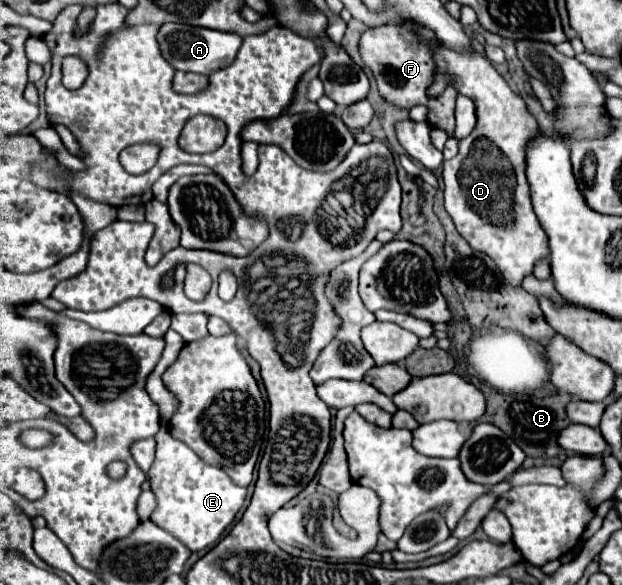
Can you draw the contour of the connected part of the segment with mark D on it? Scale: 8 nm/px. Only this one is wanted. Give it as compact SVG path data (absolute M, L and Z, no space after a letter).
M399 20L397 24L409 26L409 30L419 36L421 44L433 50L435 76L427 96L441 96L451 84L477 106L477 126L467 138L459 140L459 154L443 162L445 210L471 248L491 256L507 284L521 286L523 278L533 272L533 264L539 258L549 256L547 234L533 212L525 178L525 144L537 134L539 126L521 96L509 88L483 54L447 48L433 30L415 24L413 20Z

